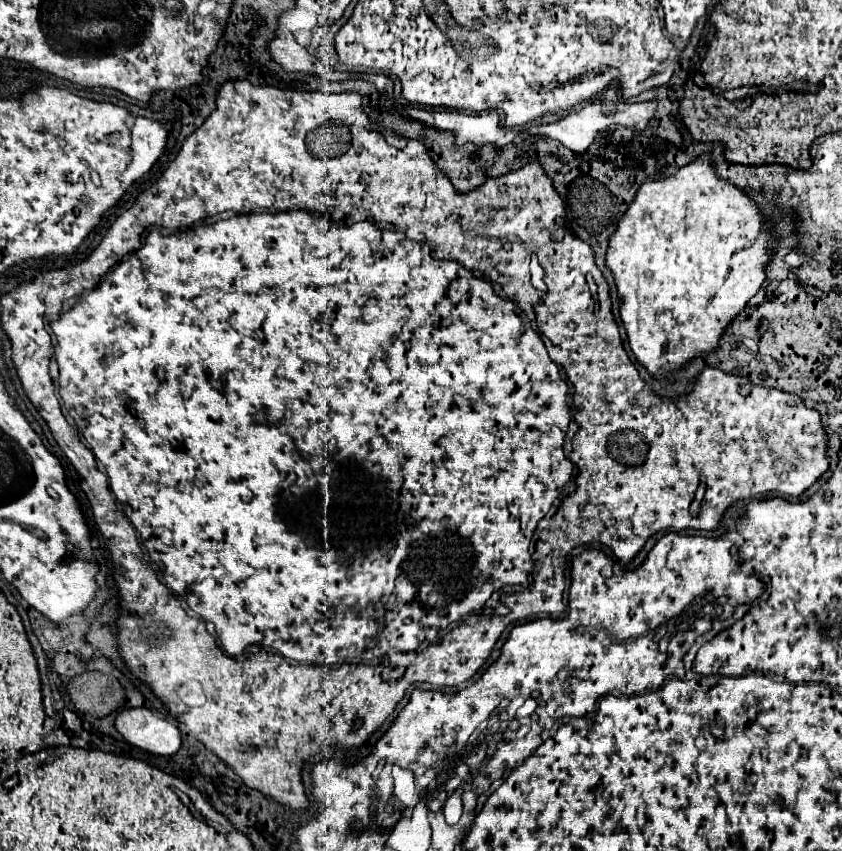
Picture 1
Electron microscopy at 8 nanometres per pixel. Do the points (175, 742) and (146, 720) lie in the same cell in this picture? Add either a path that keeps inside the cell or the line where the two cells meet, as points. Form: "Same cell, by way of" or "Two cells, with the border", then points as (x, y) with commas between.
Same cell, by way of (161, 729)

